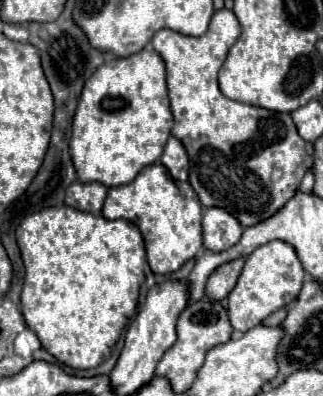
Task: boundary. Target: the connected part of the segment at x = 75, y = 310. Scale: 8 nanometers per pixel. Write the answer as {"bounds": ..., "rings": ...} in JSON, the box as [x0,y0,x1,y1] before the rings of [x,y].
{"bounds":[17,206,145,370],"rings":[[[69,206],[29,214],[17,226],[17,244],[25,264],[21,312],[41,346],[61,364],[75,370],[97,368],[111,354],[123,328],[137,310],[139,286],[145,280],[145,246],[141,232],[129,220],[105,220]]]}

